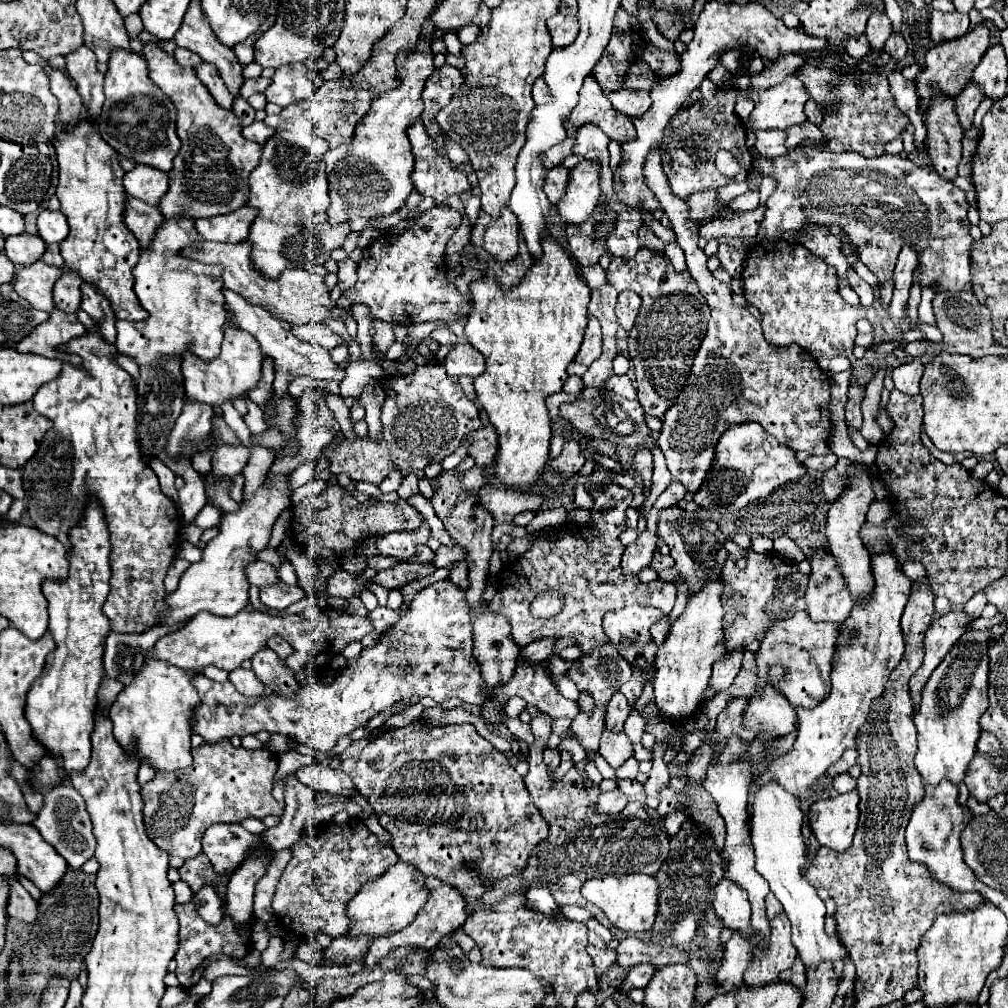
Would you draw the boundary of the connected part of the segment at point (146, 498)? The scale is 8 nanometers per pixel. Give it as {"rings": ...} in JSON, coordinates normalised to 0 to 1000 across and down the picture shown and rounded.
{"rings":[[[96,320],[92,326],[80,334],[70,336],[61,342],[66,352],[80,352],[80,362],[63,360],[63,366],[57,376],[43,380],[33,392],[35,408],[53,418],[53,438],[45,438],[33,455],[21,465],[25,499],[33,521],[43,529],[57,533],[66,545],[66,525],[76,521],[86,493],[98,495],[104,507],[104,515],[110,529],[110,586],[102,600],[102,608],[110,614],[110,624],[118,628],[136,628],[142,626],[140,620],[156,616],[156,608],[164,604],[164,580],[162,574],[170,557],[174,555],[174,543],[178,537],[180,513],[174,497],[166,493],[156,477],[154,467],[144,459],[140,451],[140,441],[136,436],[136,386],[132,374],[116,362],[116,346],[112,340],[104,338],[98,330]]]}

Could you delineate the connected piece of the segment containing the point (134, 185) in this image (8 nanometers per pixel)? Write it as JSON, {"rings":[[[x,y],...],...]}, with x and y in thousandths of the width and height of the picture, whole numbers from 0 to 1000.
{"rings":[[[134,164],[128,172],[124,172],[122,184],[130,195],[156,203],[166,189],[166,172],[148,164]]]}

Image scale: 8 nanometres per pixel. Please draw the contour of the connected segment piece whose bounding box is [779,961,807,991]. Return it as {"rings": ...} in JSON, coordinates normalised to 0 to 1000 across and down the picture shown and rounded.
{"rings":[[[789,953],[787,961],[775,965],[773,973],[785,975],[785,977],[789,977],[793,983],[797,983],[797,981],[799,981],[799,975],[801,975],[801,969],[799,969],[799,957],[795,957],[795,953]]]}

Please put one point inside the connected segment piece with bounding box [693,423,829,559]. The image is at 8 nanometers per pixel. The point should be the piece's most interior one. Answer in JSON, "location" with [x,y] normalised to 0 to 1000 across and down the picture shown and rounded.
{"location":[743,461]}

